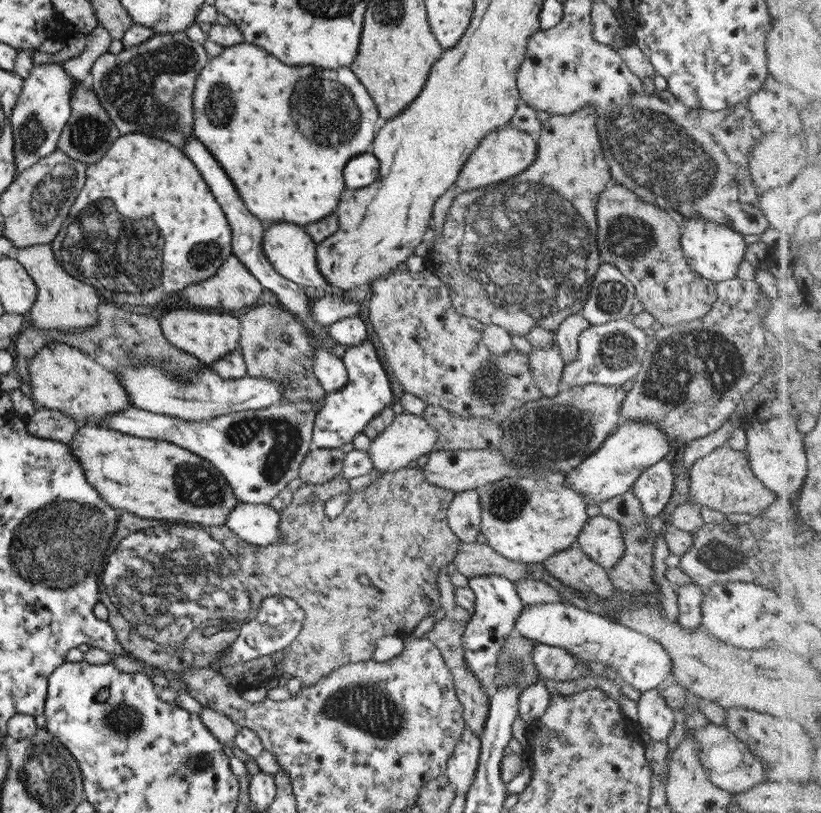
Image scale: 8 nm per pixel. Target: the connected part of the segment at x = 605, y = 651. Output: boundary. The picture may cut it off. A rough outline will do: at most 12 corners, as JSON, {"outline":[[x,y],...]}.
{"outline":[[566,603],[529,604],[514,633],[603,663],[645,692],[669,682],[652,638]]}

